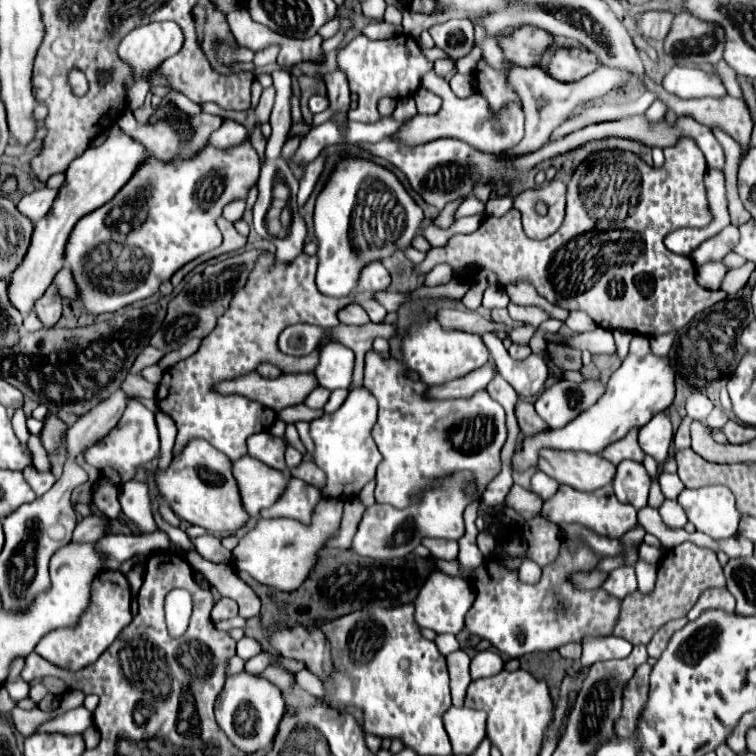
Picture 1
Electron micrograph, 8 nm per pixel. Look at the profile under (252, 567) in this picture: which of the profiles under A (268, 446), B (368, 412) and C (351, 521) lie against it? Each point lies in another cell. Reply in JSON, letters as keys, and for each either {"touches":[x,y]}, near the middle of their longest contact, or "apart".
{"A":"apart","B":{"touches":[334,498]},"C":{"touches":[338,526]}}

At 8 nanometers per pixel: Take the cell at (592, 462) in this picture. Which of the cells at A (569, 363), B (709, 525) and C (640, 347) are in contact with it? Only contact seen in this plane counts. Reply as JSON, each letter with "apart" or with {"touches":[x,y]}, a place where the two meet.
{"A":"apart","B":"apart","C":{"touches":[564,450]}}

